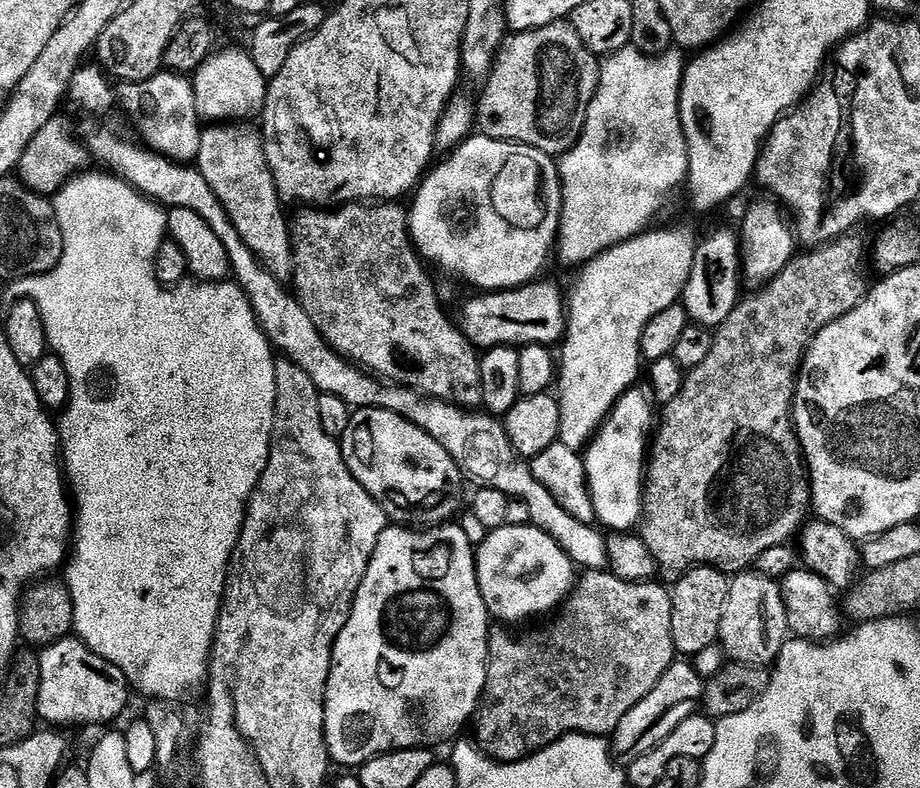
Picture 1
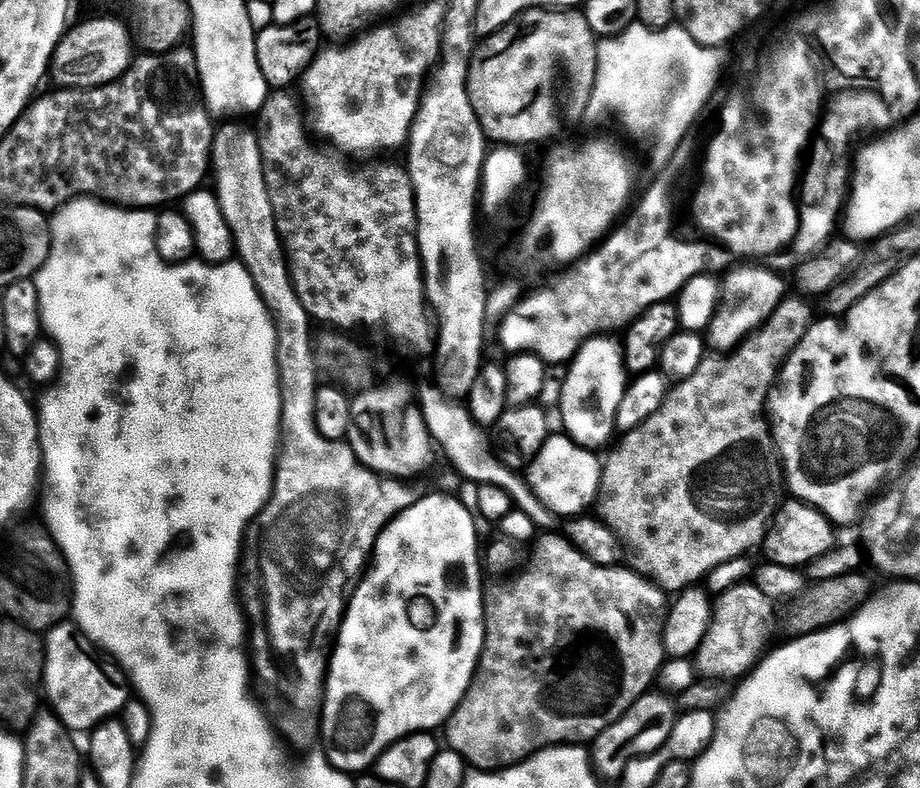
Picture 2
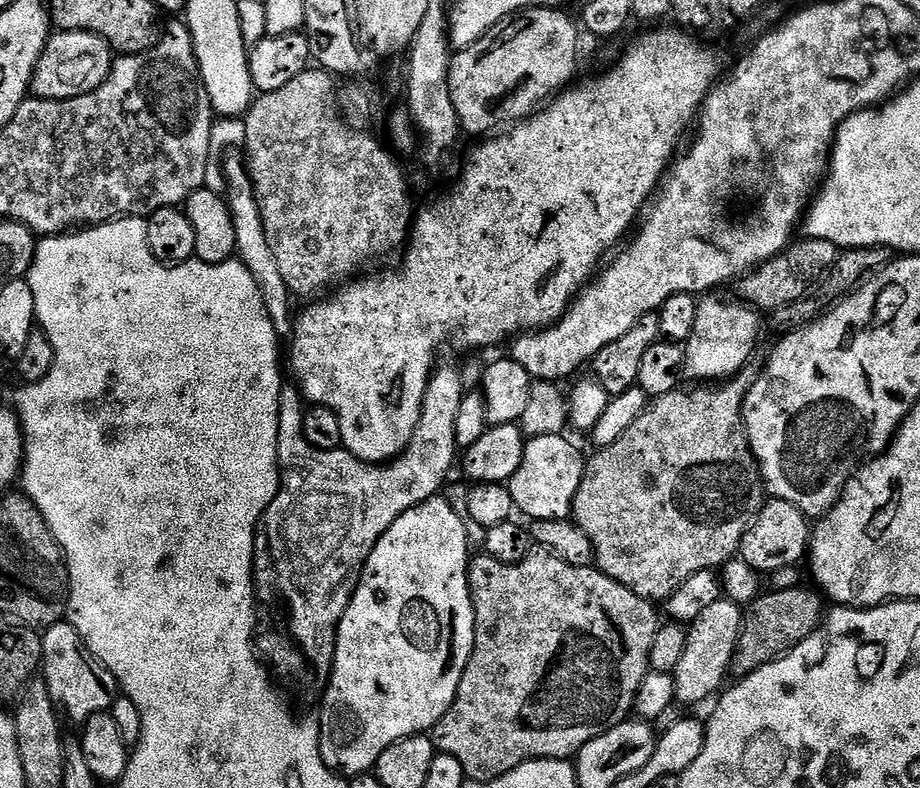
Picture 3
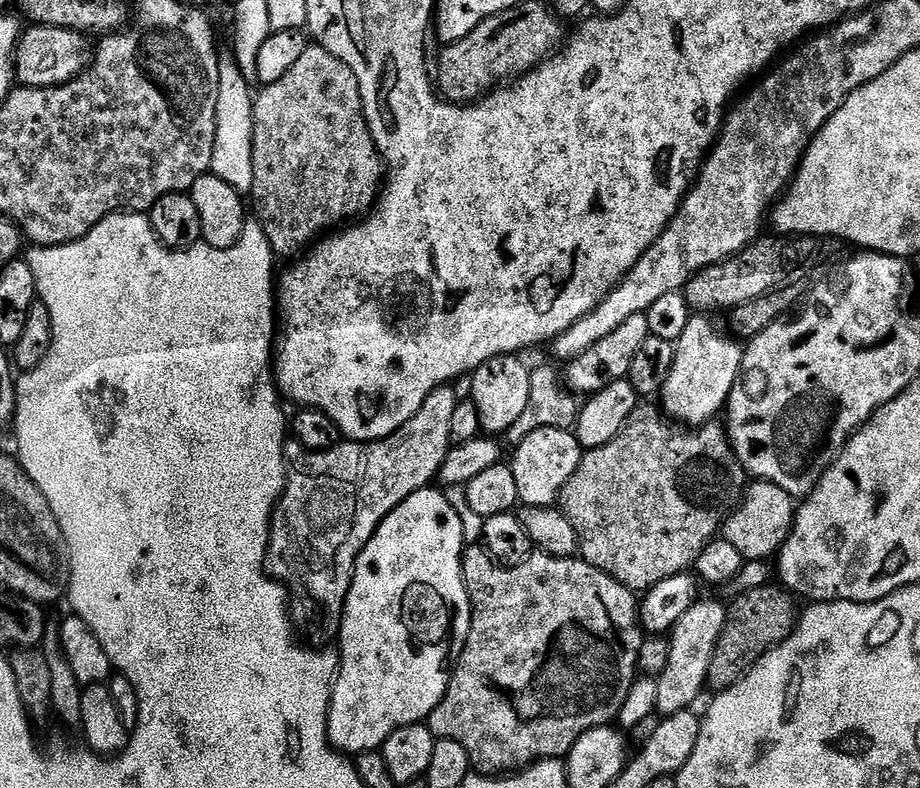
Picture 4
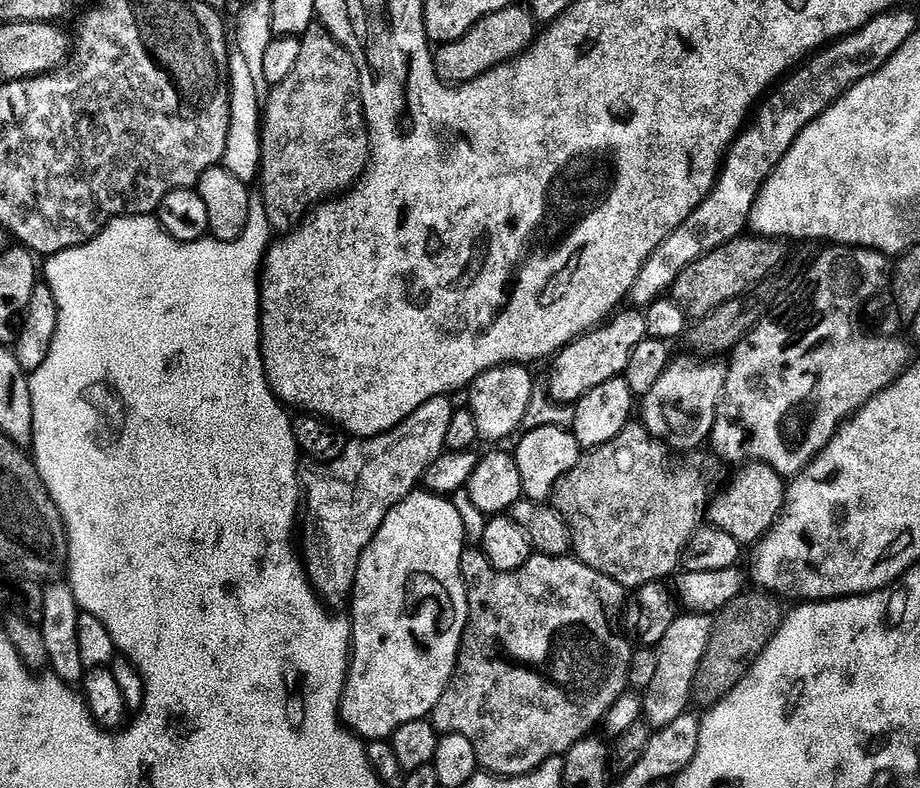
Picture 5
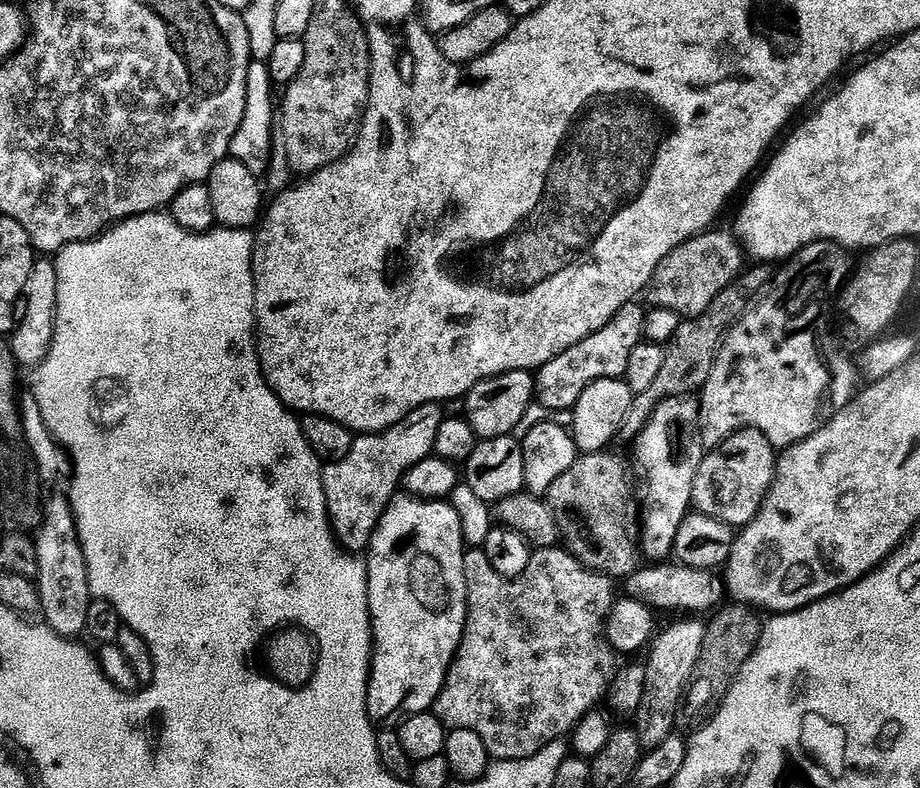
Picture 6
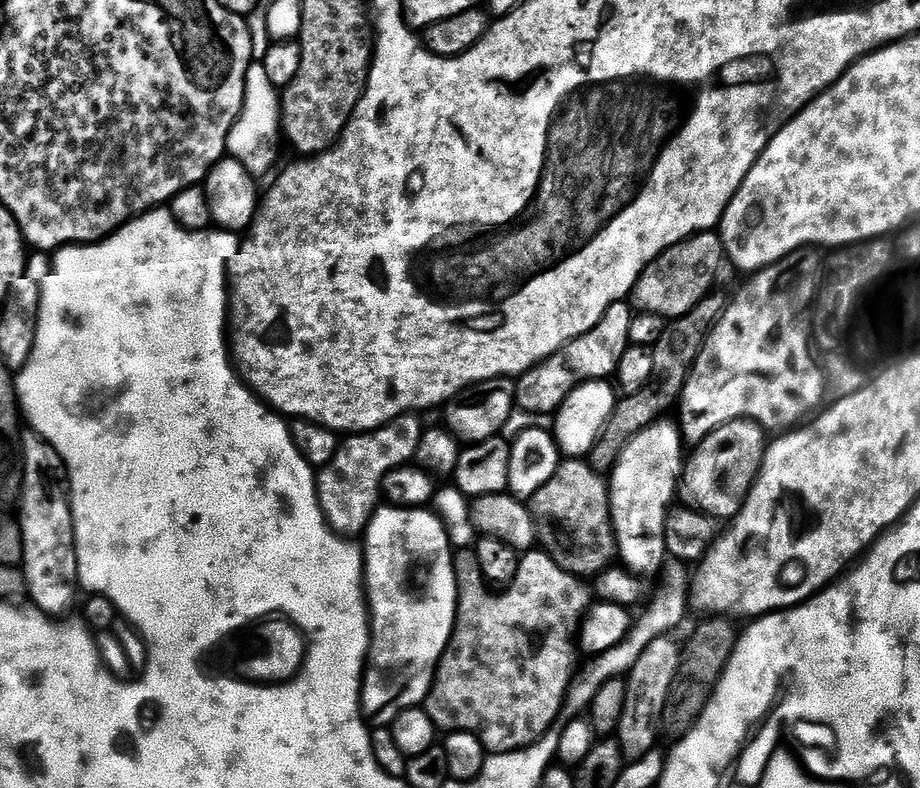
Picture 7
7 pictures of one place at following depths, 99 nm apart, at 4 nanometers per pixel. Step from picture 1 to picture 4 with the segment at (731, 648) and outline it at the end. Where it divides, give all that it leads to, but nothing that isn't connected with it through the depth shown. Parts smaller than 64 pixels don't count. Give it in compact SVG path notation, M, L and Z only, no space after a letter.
M700 598L690 606L681 620L671 628L669 661L664 672L658 676L658 700L656 712L661 717L689 711L692 703L706 692L710 662L714 658L716 643L730 624L730 612L716 600Z

